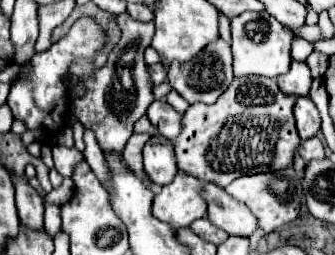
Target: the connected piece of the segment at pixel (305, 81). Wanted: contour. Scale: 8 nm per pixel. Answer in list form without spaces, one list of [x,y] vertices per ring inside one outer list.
[[[291,61],[289,73],[279,75],[277,85],[287,95],[307,95],[311,87],[311,73],[309,73],[307,63]]]

